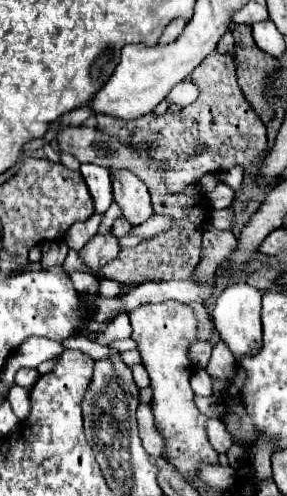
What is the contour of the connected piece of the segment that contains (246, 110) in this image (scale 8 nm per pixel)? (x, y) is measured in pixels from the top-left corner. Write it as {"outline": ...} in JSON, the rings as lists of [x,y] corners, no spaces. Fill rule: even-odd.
{"outline":[[[216,50],[210,52],[192,72],[192,82],[200,88],[198,100],[172,116],[142,116],[134,122],[118,122],[104,114],[96,116],[98,128],[106,134],[130,146],[148,144],[152,158],[170,164],[166,170],[166,186],[170,192],[178,192],[184,184],[198,182],[206,172],[220,172],[236,164],[250,170],[266,150],[266,132],[254,132],[254,110],[246,106],[246,98],[236,84],[232,56]]]}

